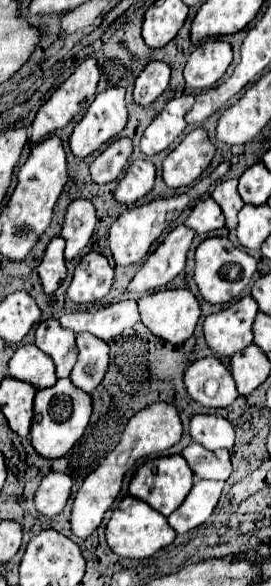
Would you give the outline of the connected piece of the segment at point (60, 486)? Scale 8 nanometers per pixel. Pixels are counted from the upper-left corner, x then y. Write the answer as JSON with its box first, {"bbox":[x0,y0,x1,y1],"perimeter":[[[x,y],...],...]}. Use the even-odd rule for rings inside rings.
{"bbox":[35,473,73,517],"perimeter":[[[49,473],[43,477],[37,493],[35,493],[35,507],[41,515],[53,517],[59,515],[69,499],[73,479],[67,473]]]}

